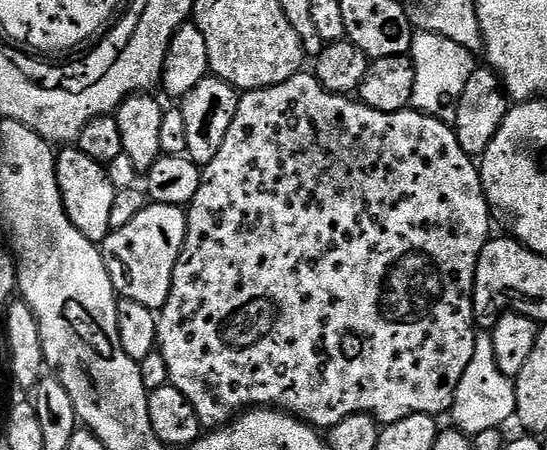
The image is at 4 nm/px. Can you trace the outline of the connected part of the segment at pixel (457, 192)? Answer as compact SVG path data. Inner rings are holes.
M302 70L294 78L286 78L286 82L278 82L278 86L266 86L240 96L234 122L230 122L230 131L226 134L226 142L222 142L218 158L203 165L198 194L194 194L192 203L187 205L186 211L188 213L186 242L182 246L182 254L178 254L178 266L174 266L170 298L166 298L163 308L158 312L156 343L162 358L166 358L170 383L178 390L182 390L186 398L190 398L190 406L194 406L198 414L201 429L223 428L245 410L261 406L289 412L290 415L305 420L317 430L338 426L342 418L350 418L354 414L373 416L376 423L383 426L398 422L410 414L441 414L440 412L447 413L451 409L454 394L458 390L458 382L462 382L462 374L466 374L466 366L470 366L470 358L474 355L474 342L478 335L472 301L474 274L478 258L493 235L492 224L494 225L492 209L488 206L477 161L468 156L466 150L462 150L462 146L458 146L456 129L453 125L443 124L438 118L415 110L402 112L374 110L359 99L326 91L311 71ZM394 268L400 276L392 274L392 278L396 278L390 282L392 284L390 290L394 290L392 298L400 300L400 302L394 300L394 304L398 304L400 308L398 314L400 316L404 314L402 322L414 326L412 330L394 326L372 328L372 324L382 324L378 320L380 318L384 320L384 314L378 312L378 306L372 306L372 302L360 304L360 296L352 298L354 292L358 294L364 294L366 290L374 292L388 274L388 270L394 272ZM352 346L356 348L356 352L368 346L362 352L372 352L372 356L346 354L350 350L354 352Z

